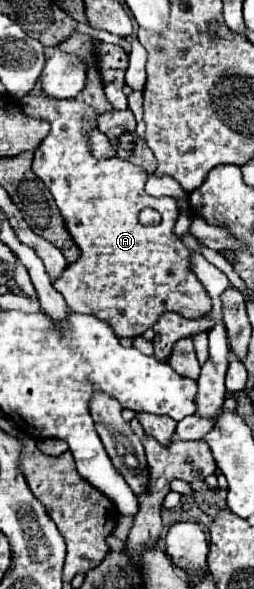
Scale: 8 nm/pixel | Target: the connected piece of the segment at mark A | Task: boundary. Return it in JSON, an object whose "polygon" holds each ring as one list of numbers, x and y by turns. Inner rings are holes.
{"polygon":[[27,95,21,99,23,111,29,117,47,119,51,123,49,135,43,139,39,149,35,151,33,159,33,173,49,187,51,195,55,197,57,207,61,209,61,215,67,223,67,229,73,237,73,241,81,249,79,261,71,263,65,273,55,279,53,287,65,297,69,309,73,313,91,313,103,321,107,321,117,337,137,337,143,335,149,327,153,327,161,313,173,311,179,313,185,319,199,319,205,317,211,309,211,297,205,293,205,287,201,281,197,281,197,275,189,269,189,249,181,239,173,235,173,225,179,215,177,201,173,197,151,197,145,193,145,181,147,171,139,169,137,165,111,157,111,159,95,159,85,141,83,133,83,117,95,119,97,113,91,105,77,101,77,99,51,99,47,95],[151,207,161,213,159,225,141,225,139,213,141,209]]}

